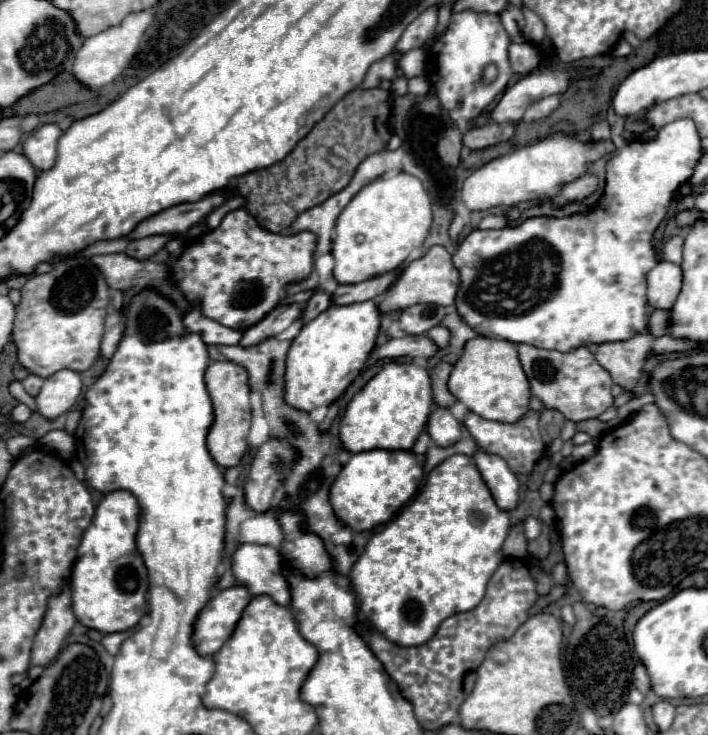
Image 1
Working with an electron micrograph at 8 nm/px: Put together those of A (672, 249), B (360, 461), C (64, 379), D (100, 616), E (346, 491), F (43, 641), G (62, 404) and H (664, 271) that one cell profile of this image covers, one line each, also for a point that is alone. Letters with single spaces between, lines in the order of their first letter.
A
B E
C G
D
F
H

